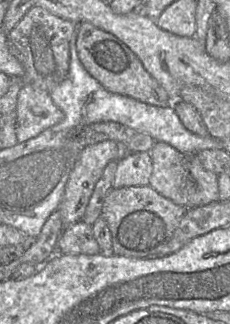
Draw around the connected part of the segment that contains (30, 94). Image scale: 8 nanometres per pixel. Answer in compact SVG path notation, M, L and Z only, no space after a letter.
M23 85L17 99L17 142L25 142L61 122L64 113L54 104L50 93Z

